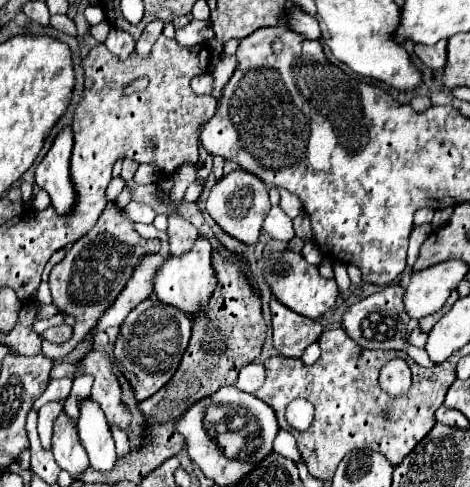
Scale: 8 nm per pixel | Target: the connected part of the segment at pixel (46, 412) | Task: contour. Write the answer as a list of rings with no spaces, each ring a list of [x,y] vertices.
[[[58,401],[46,403],[38,411],[38,433],[40,433],[44,449],[50,449],[50,439],[52,439],[52,429],[50,427],[54,425],[56,415],[60,415],[60,413],[62,413],[62,403],[58,403]]]

